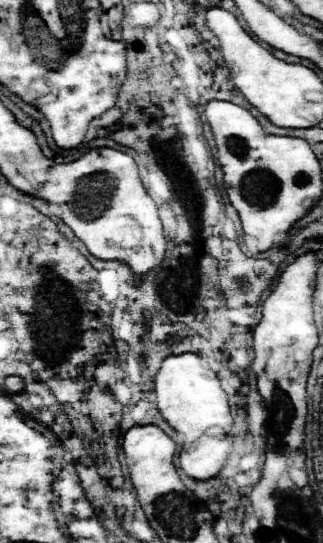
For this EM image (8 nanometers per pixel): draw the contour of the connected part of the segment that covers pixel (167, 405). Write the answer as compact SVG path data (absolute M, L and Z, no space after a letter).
M179 353L165 357L155 377L157 407L167 423L183 433L185 445L181 449L181 469L193 479L211 479L219 475L231 451L231 413L227 393L221 389L219 377L203 363L197 353Z

